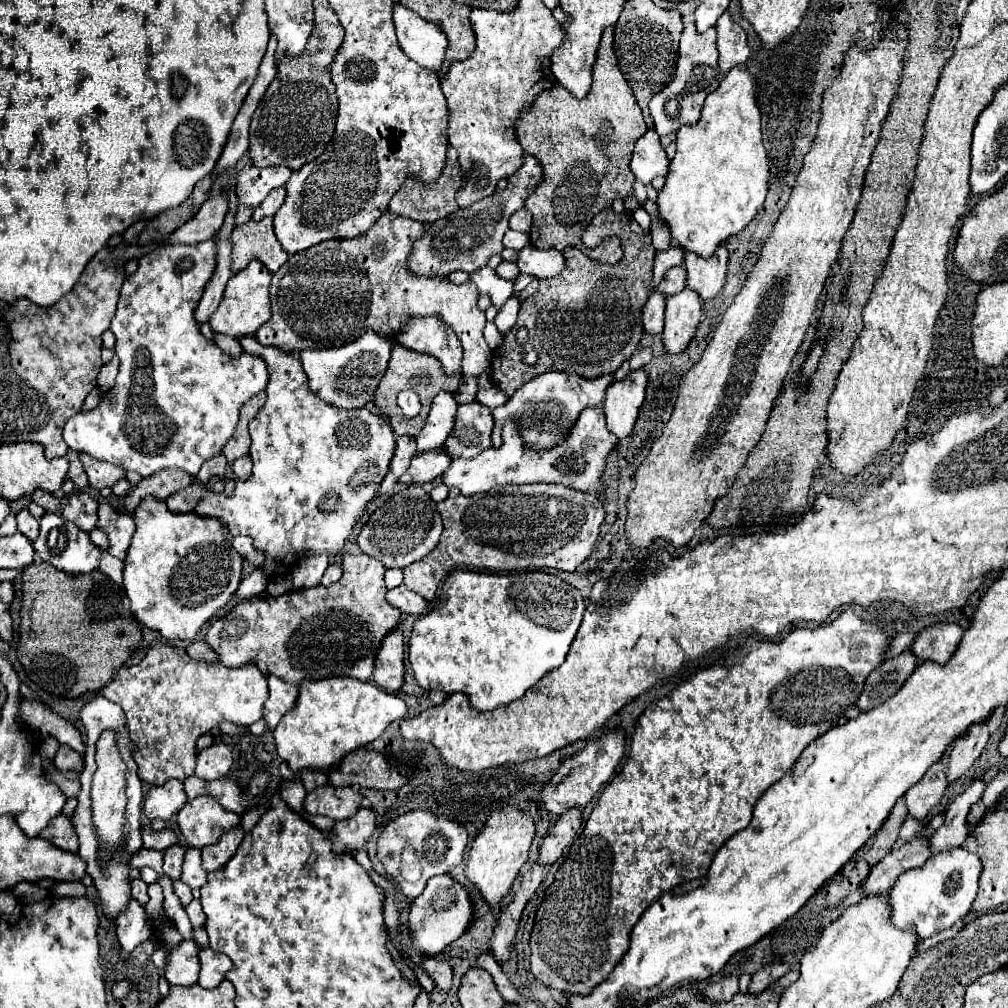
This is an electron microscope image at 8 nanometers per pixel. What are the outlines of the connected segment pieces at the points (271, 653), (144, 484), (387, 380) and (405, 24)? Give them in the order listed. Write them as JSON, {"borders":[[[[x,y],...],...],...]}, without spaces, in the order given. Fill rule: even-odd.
{"borders":[[[[343,554],[343,576],[339,582],[331,584],[329,588],[315,586],[305,590],[293,590],[289,594],[269,598],[269,602],[265,602],[263,598],[239,602],[235,620],[231,612],[221,616],[207,628],[205,642],[217,650],[221,664],[225,666],[239,668],[245,664],[255,664],[263,674],[275,674],[289,684],[329,676],[351,676],[359,680],[369,680],[369,676],[373,674],[373,660],[381,638],[389,630],[395,630],[401,622],[401,612],[385,600],[387,586],[383,582],[383,574],[385,566],[379,560],[367,554]]],[[[159,470],[157,474],[143,478],[137,486],[129,490],[125,496],[125,508],[127,512],[133,512],[145,496],[155,496],[157,500],[167,500],[171,494],[187,488],[193,482],[189,474],[183,470]]],[[[397,344],[397,346],[393,346],[391,358],[389,358],[389,366],[387,366],[387,372],[385,372],[383,380],[381,380],[381,386],[377,388],[375,404],[379,406],[381,414],[387,416],[387,420],[389,420],[389,424],[391,424],[395,436],[405,436],[405,434],[407,434],[407,436],[417,436],[417,434],[421,432],[425,420],[427,420],[427,414],[429,414],[431,404],[433,404],[433,398],[435,398],[441,390],[445,390],[445,392],[455,392],[457,386],[459,386],[459,380],[461,380],[459,374],[447,376],[447,374],[443,372],[443,366],[441,366],[441,362],[439,362],[437,358],[427,356],[427,354],[417,354],[415,350],[409,350],[409,348],[401,346],[401,344]],[[401,390],[413,390],[413,392],[417,392],[419,398],[421,398],[423,408],[421,408],[421,412],[419,412],[415,418],[405,418],[403,412],[401,412],[401,408],[397,406],[397,396],[399,396]]],[[[395,4],[393,22],[403,52],[419,66],[439,72],[449,46],[445,32],[433,22],[419,18],[403,4]]]]}

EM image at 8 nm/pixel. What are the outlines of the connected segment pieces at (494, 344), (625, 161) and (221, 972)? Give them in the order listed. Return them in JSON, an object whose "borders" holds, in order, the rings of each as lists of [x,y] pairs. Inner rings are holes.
{"borders":[[[[487,322],[484,328],[484,337],[488,343],[488,346],[495,350],[503,342],[502,334],[497,330],[493,322]]],[[[613,28],[605,30],[601,38],[601,46],[597,50],[597,62],[593,66],[593,90],[585,100],[577,100],[563,86],[555,86],[553,90],[547,90],[537,98],[537,106],[533,106],[533,112],[525,110],[525,116],[521,116],[521,122],[517,124],[517,136],[521,146],[525,146],[525,152],[535,156],[543,164],[543,182],[537,186],[537,190],[527,198],[525,208],[533,214],[533,228],[529,234],[531,246],[537,250],[565,250],[569,246],[579,248],[583,254],[587,254],[593,260],[605,262],[605,264],[615,264],[621,260],[623,252],[619,246],[619,240],[605,240],[599,244],[595,250],[589,250],[581,236],[595,218],[605,208],[611,208],[615,198],[629,198],[633,196],[633,182],[635,176],[629,170],[629,160],[633,154],[635,142],[647,132],[647,124],[643,120],[641,108],[637,106],[633,92],[623,78],[619,66],[617,66],[617,56],[613,52]]],[[[199,948],[199,960],[201,960],[201,972],[199,972],[199,984],[203,988],[215,988],[221,984],[225,974],[231,970],[233,962],[225,954],[219,954],[211,948]]]]}

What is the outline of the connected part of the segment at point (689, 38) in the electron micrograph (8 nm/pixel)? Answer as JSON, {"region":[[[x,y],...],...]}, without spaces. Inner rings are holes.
{"region":[[[687,22],[681,34],[681,44],[679,44],[679,60],[675,68],[675,76],[665,86],[665,90],[657,92],[653,100],[649,102],[651,116],[655,120],[655,130],[659,136],[669,136],[675,134],[683,124],[693,124],[701,116],[703,102],[709,92],[713,92],[719,86],[721,80],[721,68],[717,64],[719,52],[717,52],[717,30],[709,28],[707,32],[697,32],[695,22]]]}

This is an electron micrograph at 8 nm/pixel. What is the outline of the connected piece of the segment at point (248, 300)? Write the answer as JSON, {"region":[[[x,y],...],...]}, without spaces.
{"region":[[[255,260],[249,262],[249,266],[237,274],[233,274],[233,278],[229,278],[225,294],[221,304],[217,306],[217,310],[211,314],[209,324],[213,328],[213,332],[221,332],[233,338],[239,336],[255,336],[257,328],[269,320],[271,316],[271,306],[269,306],[269,282],[271,282],[271,272],[265,270],[265,266]]]}

